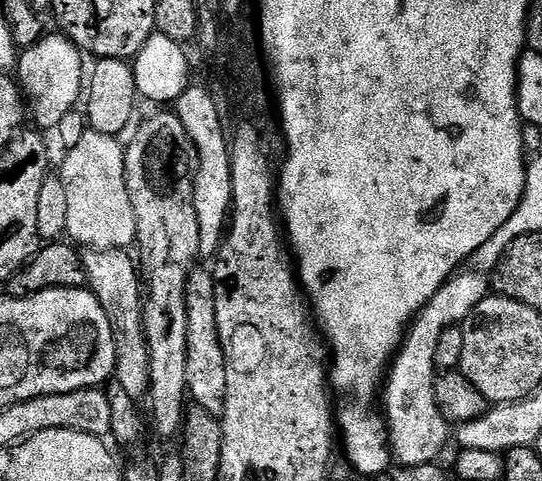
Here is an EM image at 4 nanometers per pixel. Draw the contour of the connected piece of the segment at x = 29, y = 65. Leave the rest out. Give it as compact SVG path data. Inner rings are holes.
M61 34L47 35L37 44L25 49L17 57L16 75L21 91L28 97L28 104L34 107L34 120L37 127L57 129L64 114L68 114L78 103L78 95L84 92L84 76L82 80L83 53L79 52L71 40Z

